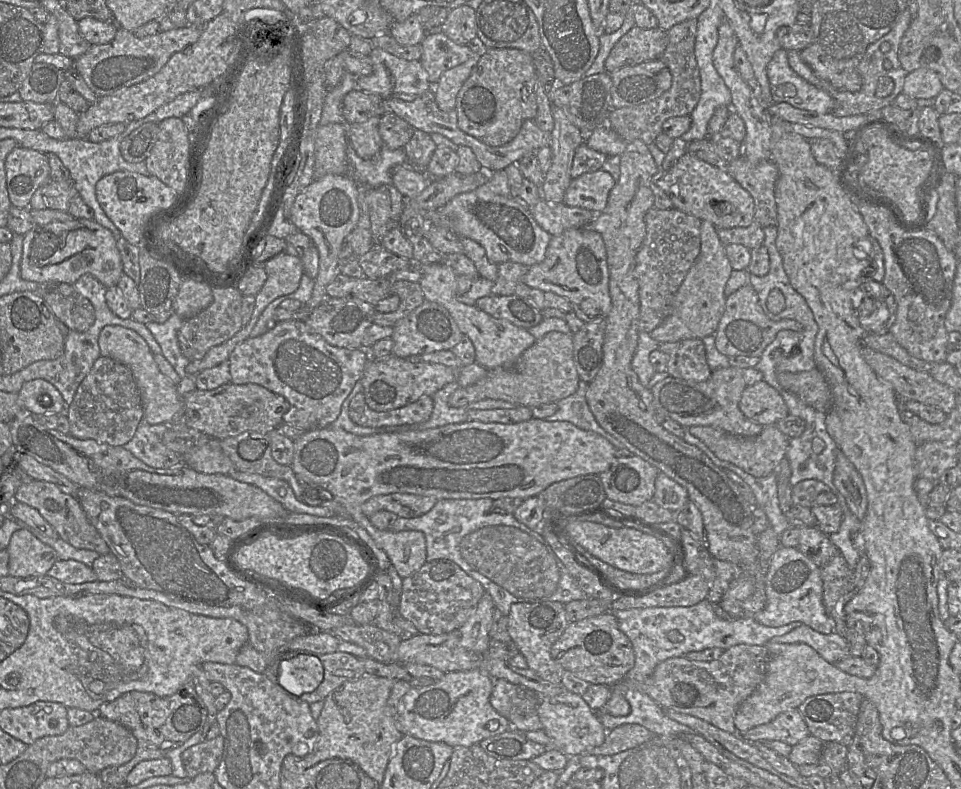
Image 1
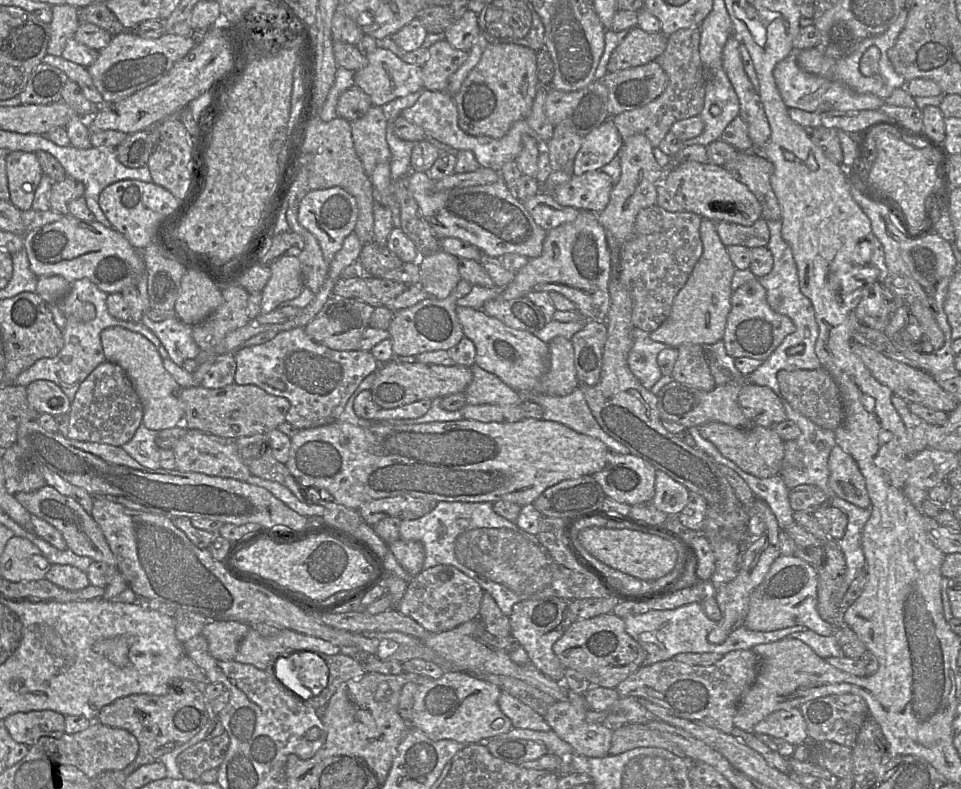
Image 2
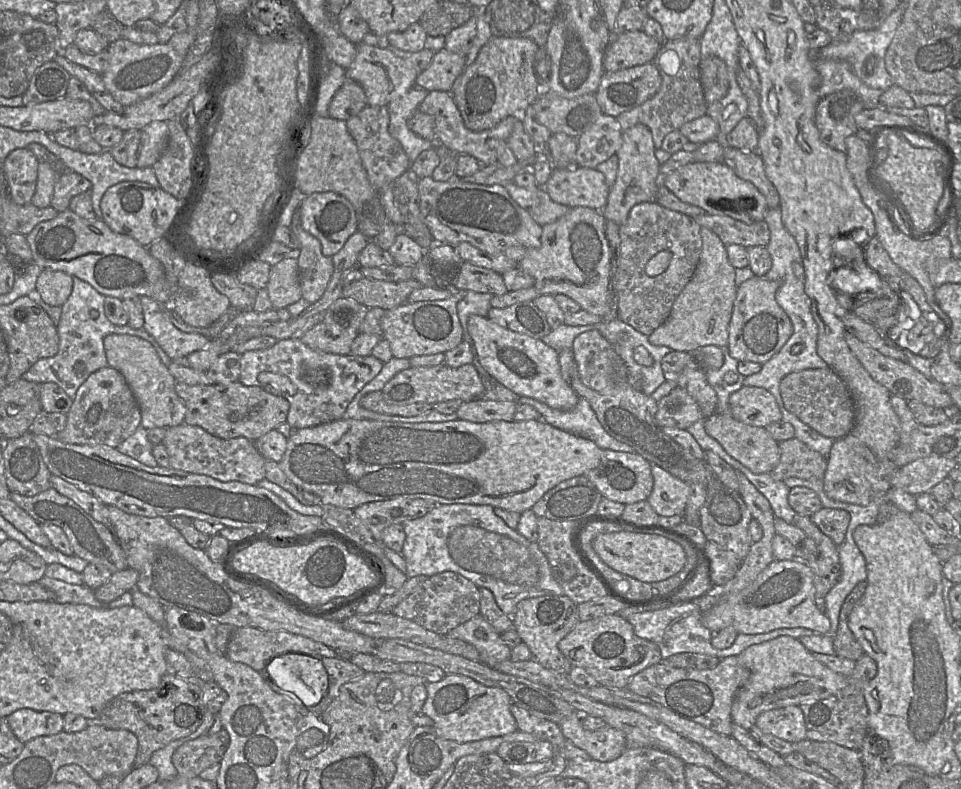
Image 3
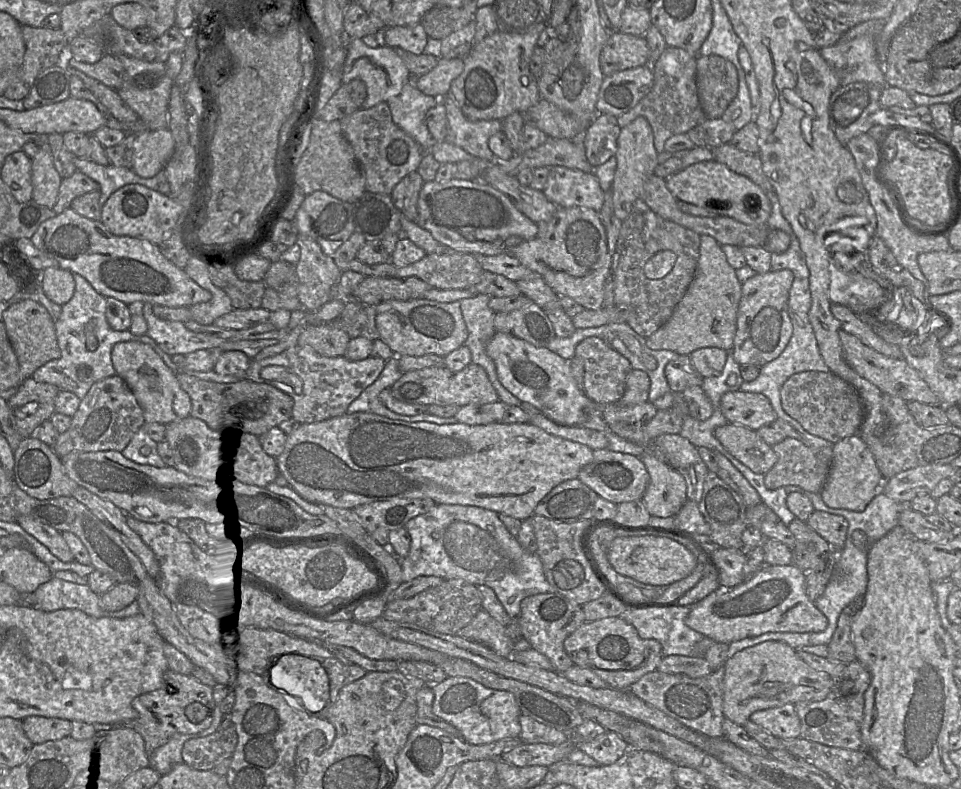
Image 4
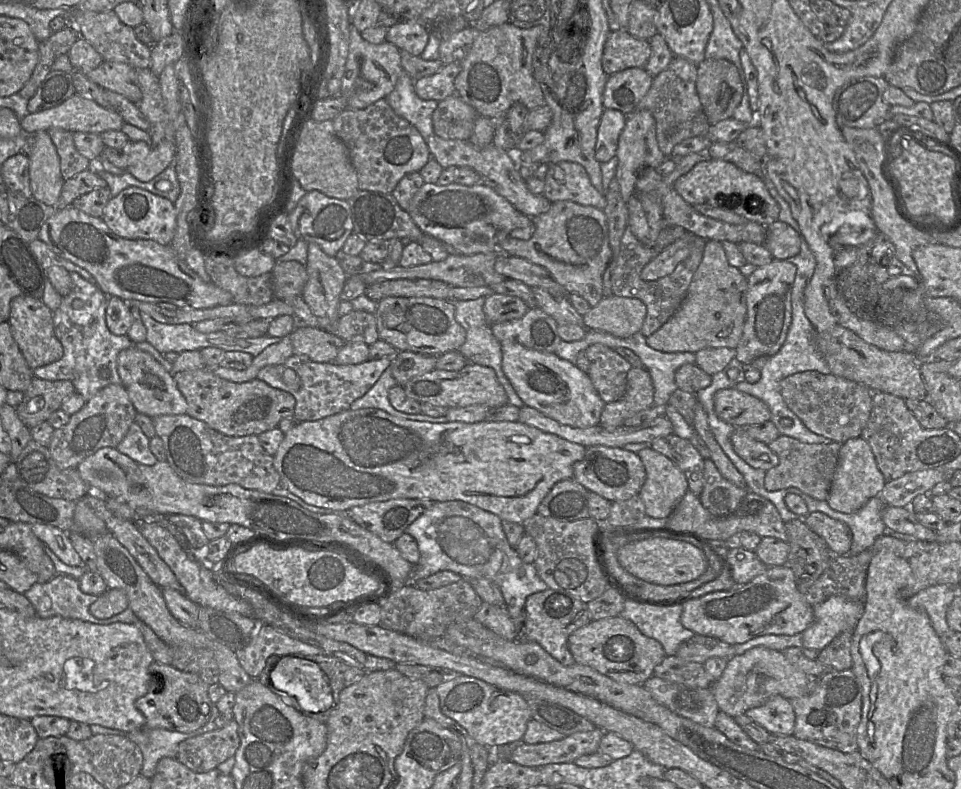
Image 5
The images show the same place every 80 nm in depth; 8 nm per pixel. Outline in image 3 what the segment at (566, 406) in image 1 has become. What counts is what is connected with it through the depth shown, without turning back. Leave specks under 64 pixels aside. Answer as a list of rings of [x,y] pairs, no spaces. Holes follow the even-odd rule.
[[[519,396],[516,403],[524,403],[535,408],[544,422],[596,443],[600,449],[624,453],[634,452],[629,445],[613,438],[600,424],[588,401],[579,397],[577,405],[568,411],[561,411],[527,396]]]

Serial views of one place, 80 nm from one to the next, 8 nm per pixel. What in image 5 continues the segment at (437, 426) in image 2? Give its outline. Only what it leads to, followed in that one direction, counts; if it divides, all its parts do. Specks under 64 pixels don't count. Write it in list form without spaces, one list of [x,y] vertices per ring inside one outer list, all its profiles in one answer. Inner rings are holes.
[[[361,408],[358,410],[348,409],[320,420],[298,422],[294,428],[285,433],[276,454],[273,456],[273,466],[280,476],[280,481],[291,493],[310,505],[336,513],[347,513],[355,506],[391,499],[428,499],[433,502],[460,500],[491,512],[502,521],[523,524],[537,513],[537,507],[557,482],[573,478],[573,466],[584,458],[585,453],[586,448],[581,444],[570,442],[552,433],[543,432],[519,421],[493,422],[484,420],[475,423],[458,421],[430,423],[397,418],[376,408]]]

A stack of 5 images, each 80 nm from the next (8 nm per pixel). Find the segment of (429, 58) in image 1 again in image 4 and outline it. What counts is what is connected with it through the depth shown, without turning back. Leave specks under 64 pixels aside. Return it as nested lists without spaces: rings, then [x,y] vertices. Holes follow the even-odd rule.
[[[440,57],[433,70],[418,78],[412,78],[412,81],[422,93],[436,98],[444,98],[450,95],[451,84],[463,69],[464,59]]]

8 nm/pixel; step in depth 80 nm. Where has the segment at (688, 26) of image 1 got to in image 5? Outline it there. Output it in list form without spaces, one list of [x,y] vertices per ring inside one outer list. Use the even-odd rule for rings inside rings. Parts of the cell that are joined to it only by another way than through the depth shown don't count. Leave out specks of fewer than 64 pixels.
[[[674,56],[668,67],[653,78],[648,92],[635,107],[635,110],[649,111],[654,117],[657,143],[666,157],[670,157],[673,148],[683,140],[705,137],[710,127],[697,94],[696,80],[697,65]]]

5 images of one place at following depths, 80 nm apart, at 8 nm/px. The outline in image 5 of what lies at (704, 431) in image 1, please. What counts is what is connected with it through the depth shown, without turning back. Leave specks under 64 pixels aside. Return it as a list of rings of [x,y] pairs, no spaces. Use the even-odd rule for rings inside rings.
[[[736,428],[731,443],[736,454],[753,468],[768,471],[779,463],[767,444],[751,438],[743,428]]]

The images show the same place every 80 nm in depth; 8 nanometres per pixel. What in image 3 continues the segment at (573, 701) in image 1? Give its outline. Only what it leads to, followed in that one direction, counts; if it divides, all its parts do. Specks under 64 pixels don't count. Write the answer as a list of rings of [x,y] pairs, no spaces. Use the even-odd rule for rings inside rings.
[[[574,711],[570,716],[561,721],[559,727],[567,740],[584,750],[591,759],[597,761],[609,762],[615,760],[627,749],[626,737],[620,730],[608,725],[595,731],[586,730],[582,726],[582,714],[577,711]]]

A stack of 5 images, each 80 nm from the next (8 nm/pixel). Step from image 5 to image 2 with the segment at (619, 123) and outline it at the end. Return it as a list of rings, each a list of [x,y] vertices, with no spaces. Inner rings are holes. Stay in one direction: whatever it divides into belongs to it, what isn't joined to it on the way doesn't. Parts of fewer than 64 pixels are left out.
[[[607,119],[583,136],[581,147],[574,159],[573,175],[600,170],[618,154],[622,143],[623,140],[613,121]]]

